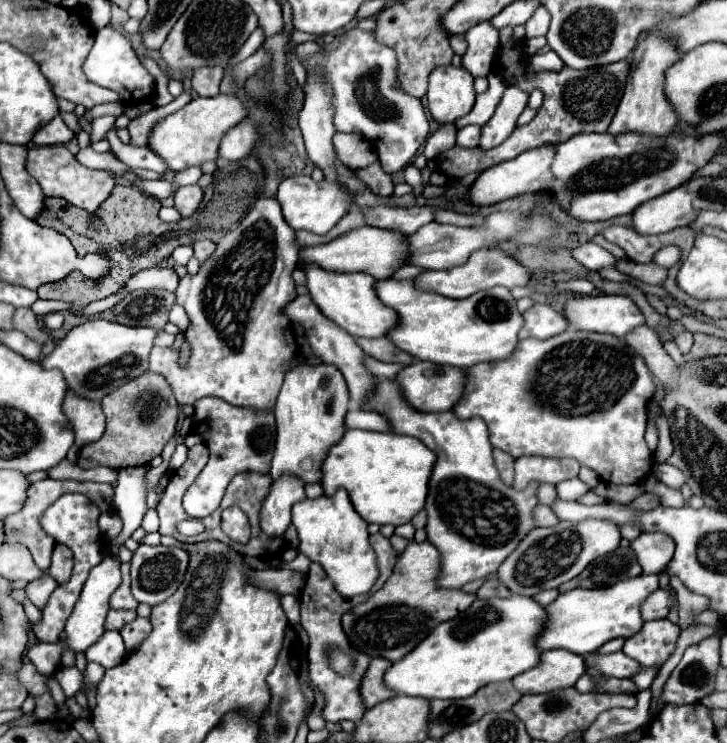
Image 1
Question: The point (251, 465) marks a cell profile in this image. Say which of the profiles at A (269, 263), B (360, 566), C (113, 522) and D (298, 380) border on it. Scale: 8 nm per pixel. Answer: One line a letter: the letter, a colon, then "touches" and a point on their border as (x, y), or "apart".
A: touches (232, 403)
B: apart
C: apart
D: touches (275, 439)

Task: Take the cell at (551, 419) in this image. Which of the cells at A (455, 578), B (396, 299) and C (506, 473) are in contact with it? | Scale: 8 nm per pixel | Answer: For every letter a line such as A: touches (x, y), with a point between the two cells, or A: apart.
A: touches (478, 418)
B: touches (495, 360)
C: touches (505, 451)

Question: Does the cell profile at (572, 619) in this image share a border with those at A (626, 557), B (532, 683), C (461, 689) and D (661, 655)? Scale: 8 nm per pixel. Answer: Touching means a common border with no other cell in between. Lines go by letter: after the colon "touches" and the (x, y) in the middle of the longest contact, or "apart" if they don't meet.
A: touches (600, 587)
B: touches (563, 649)
C: touches (542, 629)
D: touches (635, 632)

